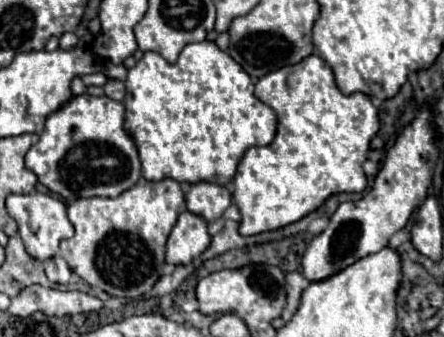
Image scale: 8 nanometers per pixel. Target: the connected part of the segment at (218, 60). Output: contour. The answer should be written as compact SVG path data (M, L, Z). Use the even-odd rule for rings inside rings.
M213 41L185 45L175 63L167 63L159 53L147 51L137 61L137 65L129 69L125 87L125 127L137 143L141 175L147 181L161 181L171 177L181 183L211 181L227 185L233 179L245 151L255 145L269 145L277 133L275 111L255 97L251 77L237 61L231 59L229 53L221 51Z

